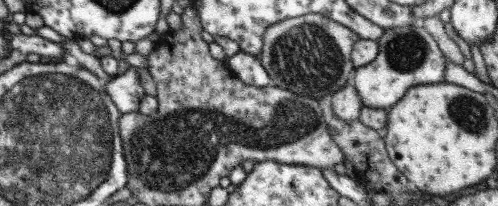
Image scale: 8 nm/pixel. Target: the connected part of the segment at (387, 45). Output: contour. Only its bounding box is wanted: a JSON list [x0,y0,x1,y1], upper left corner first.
[350,22,445,111]

